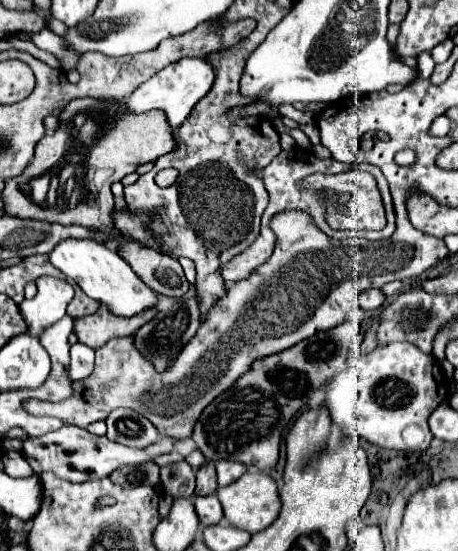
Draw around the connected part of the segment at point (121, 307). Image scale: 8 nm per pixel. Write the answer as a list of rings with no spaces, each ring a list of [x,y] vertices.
[[[63,239],[55,245],[55,249],[49,253],[51,263],[71,277],[91,299],[101,301],[107,305],[115,315],[131,317],[137,315],[157,303],[157,293],[149,289],[129,267],[127,261],[123,261],[113,249],[109,249],[105,243],[97,243],[95,239]]]

